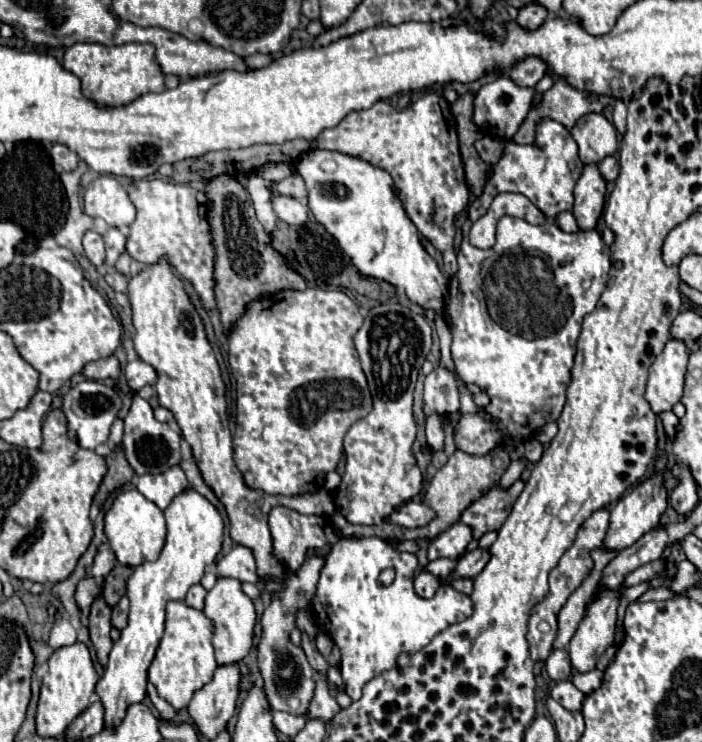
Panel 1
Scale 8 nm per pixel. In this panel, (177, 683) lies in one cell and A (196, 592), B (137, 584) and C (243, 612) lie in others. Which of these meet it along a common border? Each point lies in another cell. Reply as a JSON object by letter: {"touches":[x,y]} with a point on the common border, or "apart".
{"A":{"touches":[191,606]},"B":{"touches":[162,636]},"C":{"touches":[211,636]}}

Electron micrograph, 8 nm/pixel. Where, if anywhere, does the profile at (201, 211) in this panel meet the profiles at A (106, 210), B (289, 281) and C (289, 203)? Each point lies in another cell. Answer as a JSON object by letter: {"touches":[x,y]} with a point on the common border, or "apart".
{"A":{"touches":[135,210]},"B":{"touches":[213,245]},"C":"apart"}

